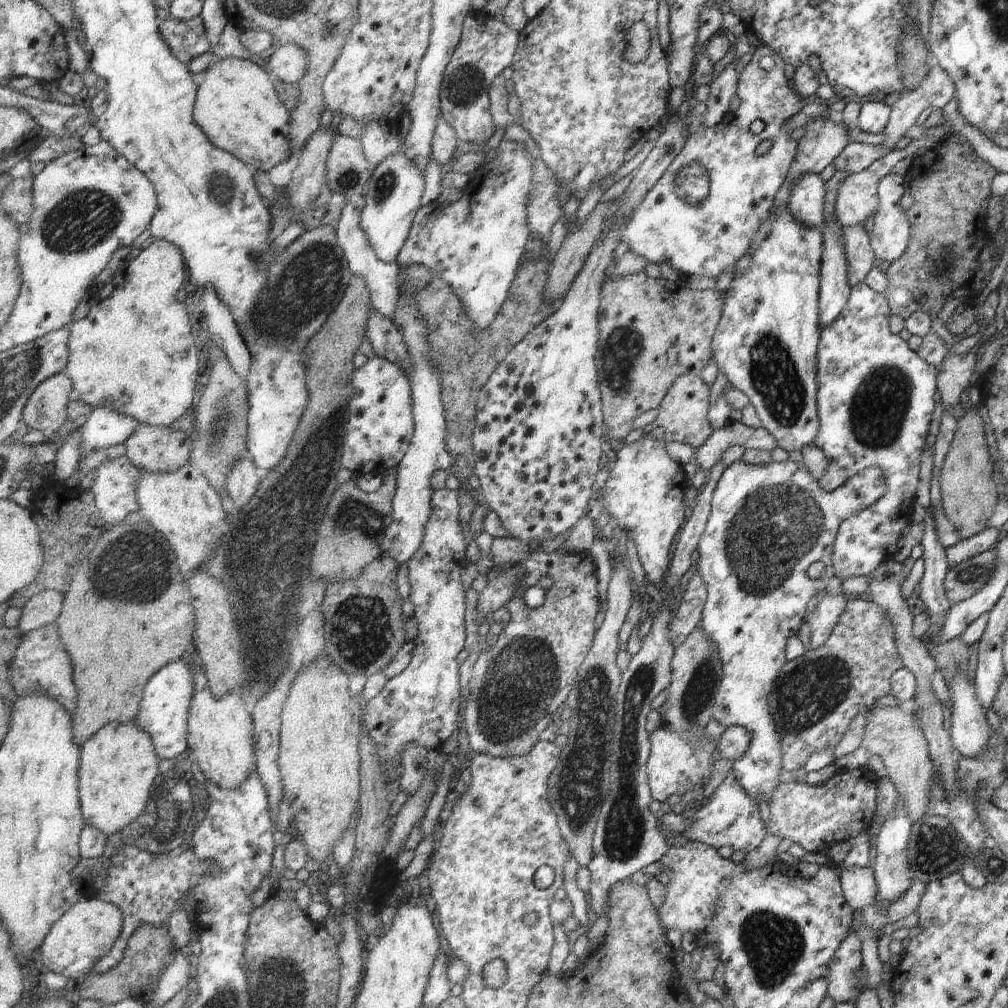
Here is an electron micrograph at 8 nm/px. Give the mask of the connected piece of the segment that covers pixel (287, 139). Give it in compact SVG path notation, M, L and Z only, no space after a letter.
M230 57L215 59L196 79L200 86L195 119L216 146L237 155L255 171L269 172L292 158L292 116L274 86L274 75L250 59Z

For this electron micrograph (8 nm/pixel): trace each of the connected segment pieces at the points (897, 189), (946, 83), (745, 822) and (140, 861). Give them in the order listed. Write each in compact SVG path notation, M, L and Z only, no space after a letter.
M896 173L880 179L879 209L868 227L869 241L877 263L892 262L906 252L909 243L909 223L900 199L906 192L905 180Z
M938 64L929 68L924 82L913 91L903 92L900 100L892 99L891 115L884 127L884 145L890 152L905 132L916 124L926 108L942 108L955 97L956 88L948 73Z
M732 769L729 770L725 780L718 786L712 796L704 798L698 805L698 812L691 819L691 827L685 832L690 841L700 841L715 849L721 846L730 846L734 850L749 853L760 846L760 842L769 832L760 819L759 804L750 796Z
M191 844L162 855L140 850L138 846L120 848L120 852L112 858L107 884L99 891L98 898L120 907L125 914L125 929L114 950L97 964L92 973L101 975L114 970L126 958L129 940L142 925L169 928L170 918L176 910L182 908L186 894L194 892L197 886L206 882L207 877L218 872L213 862L204 860Z

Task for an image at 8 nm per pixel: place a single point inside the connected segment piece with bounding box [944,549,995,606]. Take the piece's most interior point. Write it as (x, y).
(960, 583)

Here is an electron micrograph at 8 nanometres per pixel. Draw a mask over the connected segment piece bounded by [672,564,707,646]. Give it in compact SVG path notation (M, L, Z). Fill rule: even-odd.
M698 564L698 570L695 573L695 575L691 578L689 585L687 586L685 595L683 596L683 599L681 600L680 603L680 608L676 610L677 614L672 623L674 644L676 646L680 646L691 635L691 632L694 632L694 629L697 629L698 627L701 626L702 611L706 601L707 601L707 588L705 587L705 582L703 581L702 573L699 571L699 564Z

